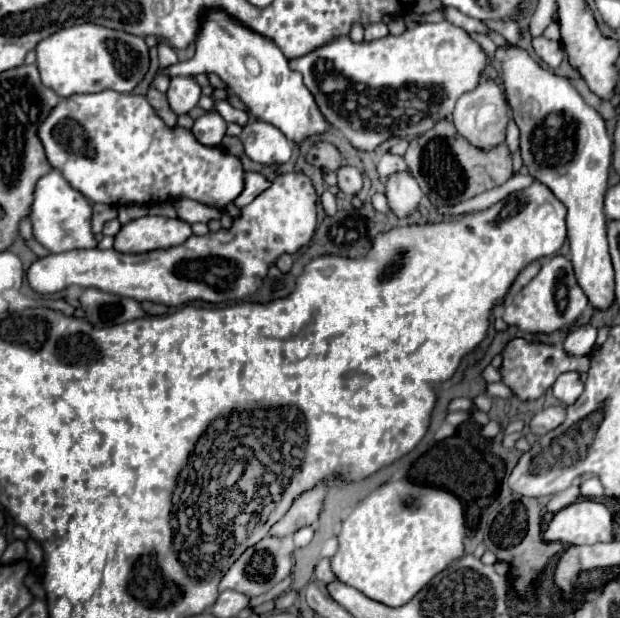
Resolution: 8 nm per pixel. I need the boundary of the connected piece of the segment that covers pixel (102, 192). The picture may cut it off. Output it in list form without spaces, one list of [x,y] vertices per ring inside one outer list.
[[[103,90],[97,94],[73,94],[61,98],[39,126],[37,136],[45,148],[49,164],[87,200],[109,206],[123,204],[157,204],[171,198],[193,198],[207,206],[227,206],[243,190],[243,168],[239,158],[221,148],[207,148],[195,140],[191,130],[167,128],[149,106],[145,96]]]

